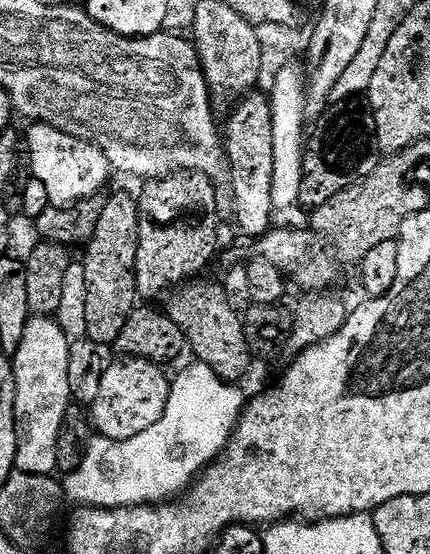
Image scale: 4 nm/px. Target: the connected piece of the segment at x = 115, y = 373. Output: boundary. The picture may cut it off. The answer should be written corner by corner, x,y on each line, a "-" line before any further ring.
141,358
117,361
121,362
106,365
99,400
95,400
91,407
92,429
111,442
131,440
139,436
139,432
147,432
147,428
154,426
167,408
171,385
170,375
165,375
156,362
144,362

